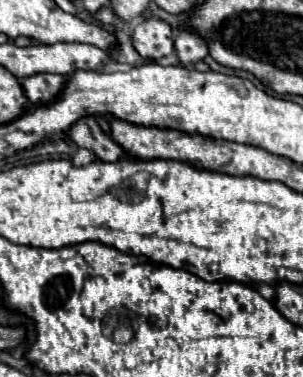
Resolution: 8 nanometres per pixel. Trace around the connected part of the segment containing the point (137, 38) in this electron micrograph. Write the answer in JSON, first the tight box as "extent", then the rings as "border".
{"extent":[132,20,174,60],"border":[[[144,20],[136,26],[132,34],[132,44],[140,56],[148,60],[158,60],[174,50],[172,28],[164,20]]]}

